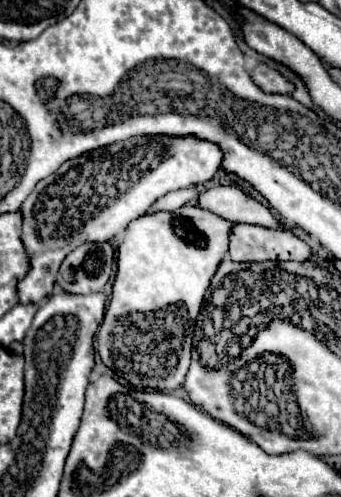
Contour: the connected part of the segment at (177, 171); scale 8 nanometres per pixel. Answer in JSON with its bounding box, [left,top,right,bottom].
[17,137,221,303]

